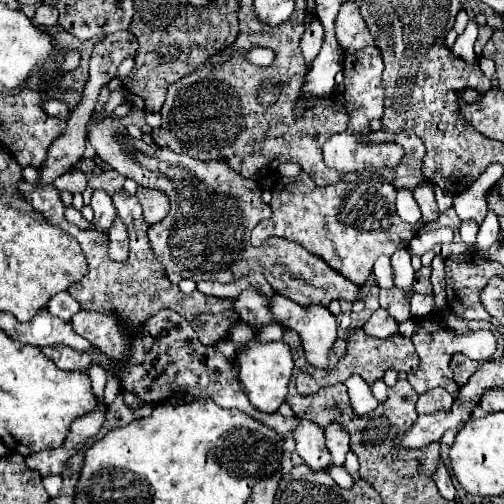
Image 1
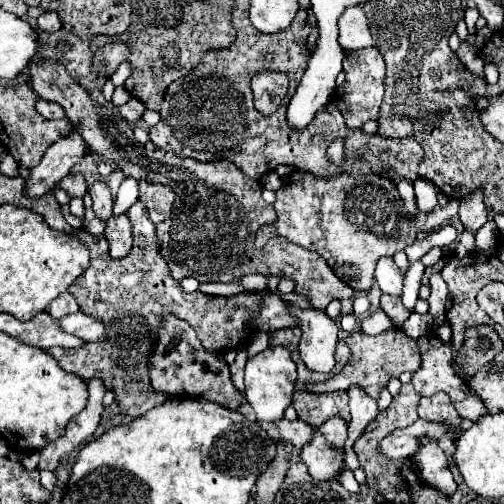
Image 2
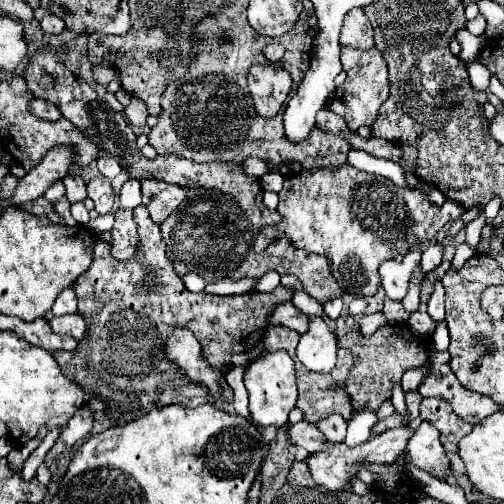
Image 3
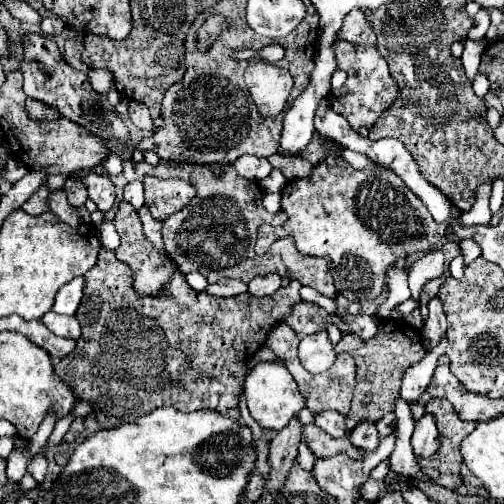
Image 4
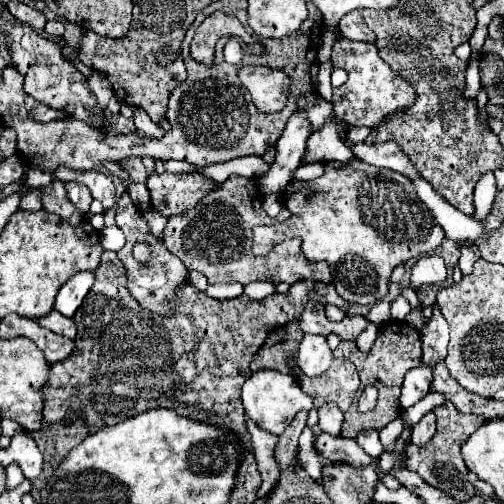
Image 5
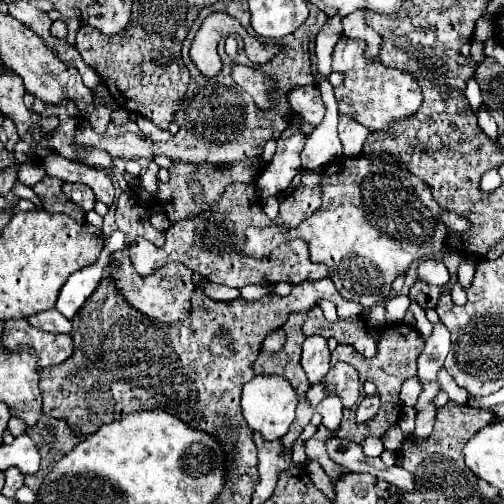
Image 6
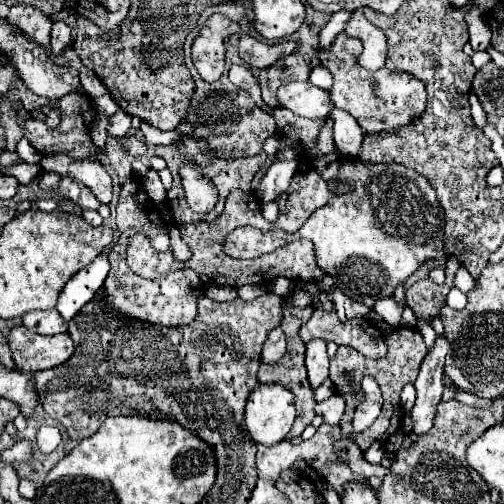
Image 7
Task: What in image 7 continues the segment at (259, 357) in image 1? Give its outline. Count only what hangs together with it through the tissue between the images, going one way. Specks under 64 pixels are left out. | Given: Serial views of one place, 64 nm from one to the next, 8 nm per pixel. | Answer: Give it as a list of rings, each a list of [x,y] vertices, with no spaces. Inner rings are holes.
[[[260,384],[258,388],[252,390],[246,402],[246,426],[256,444],[274,446],[286,440],[292,422],[294,422],[294,396],[290,390],[286,390],[280,384]]]

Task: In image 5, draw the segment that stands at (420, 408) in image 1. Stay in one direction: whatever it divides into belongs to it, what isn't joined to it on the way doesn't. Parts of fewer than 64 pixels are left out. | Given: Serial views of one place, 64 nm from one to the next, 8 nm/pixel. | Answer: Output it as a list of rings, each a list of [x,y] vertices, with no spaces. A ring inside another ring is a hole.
[[[448,400],[438,406],[434,410],[436,414],[436,424],[438,424],[438,430],[434,434],[434,438],[424,444],[424,446],[416,446],[416,444],[408,444],[406,446],[406,466],[410,470],[414,470],[416,474],[420,474],[420,478],[430,484],[430,486],[436,486],[438,490],[446,492],[450,498],[454,498],[456,502],[464,502],[464,500],[470,500],[472,496],[476,496],[476,488],[474,484],[468,480],[468,468],[462,460],[462,454],[460,454],[460,448],[462,444],[468,440],[468,436],[484,424],[484,416],[476,416],[476,414],[462,414],[458,412]]]

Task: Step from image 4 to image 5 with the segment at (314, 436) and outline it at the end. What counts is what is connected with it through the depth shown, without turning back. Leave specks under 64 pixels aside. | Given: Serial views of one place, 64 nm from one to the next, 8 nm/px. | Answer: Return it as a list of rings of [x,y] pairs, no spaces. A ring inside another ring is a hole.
[[[316,434],[316,450],[320,456],[324,456],[330,462],[346,462],[350,466],[368,466],[374,464],[376,472],[380,472],[378,468],[378,460],[368,456],[356,440],[352,438],[340,438],[340,436],[328,436],[328,434]]]

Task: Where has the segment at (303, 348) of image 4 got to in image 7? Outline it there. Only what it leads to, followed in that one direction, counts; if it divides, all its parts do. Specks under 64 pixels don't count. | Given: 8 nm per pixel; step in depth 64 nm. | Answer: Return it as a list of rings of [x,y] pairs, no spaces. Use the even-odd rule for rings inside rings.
[[[312,340],[306,344],[306,368],[312,388],[318,388],[328,378],[328,354],[326,342]]]

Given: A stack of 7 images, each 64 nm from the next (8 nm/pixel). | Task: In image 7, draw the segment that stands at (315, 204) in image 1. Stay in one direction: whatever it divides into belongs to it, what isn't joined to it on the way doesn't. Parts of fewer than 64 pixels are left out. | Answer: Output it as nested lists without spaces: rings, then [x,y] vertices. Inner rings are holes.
[[[348,160],[348,162],[340,168],[340,178],[342,178],[342,180],[348,180],[350,186],[356,186],[356,190],[354,190],[352,194],[344,194],[344,196],[332,192],[332,198],[328,200],[328,204],[322,206],[322,208],[318,208],[318,210],[304,222],[302,230],[296,232],[298,236],[276,236],[278,230],[274,230],[274,236],[262,236],[262,230],[254,230],[252,226],[242,226],[242,228],[236,228],[234,232],[230,232],[230,234],[224,238],[224,252],[226,252],[228,256],[232,256],[232,258],[258,258],[258,256],[262,256],[262,254],[266,254],[266,252],[272,252],[272,250],[276,250],[276,248],[280,248],[280,246],[292,242],[292,240],[300,240],[300,238],[312,240],[312,242],[314,242],[314,250],[316,250],[318,266],[320,266],[326,274],[334,276],[336,286],[338,286],[348,298],[352,298],[352,300],[356,300],[356,302],[362,302],[362,304],[366,304],[366,306],[374,306],[374,302],[380,300],[380,298],[394,296],[396,286],[398,286],[398,284],[404,284],[426,260],[436,260],[436,258],[442,258],[442,256],[444,256],[444,222],[446,222],[446,216],[444,216],[444,210],[440,208],[440,202],[436,200],[434,188],[430,186],[430,182],[428,182],[422,174],[418,174],[418,172],[412,170],[412,168],[400,166],[400,164],[362,164],[360,160]]]

